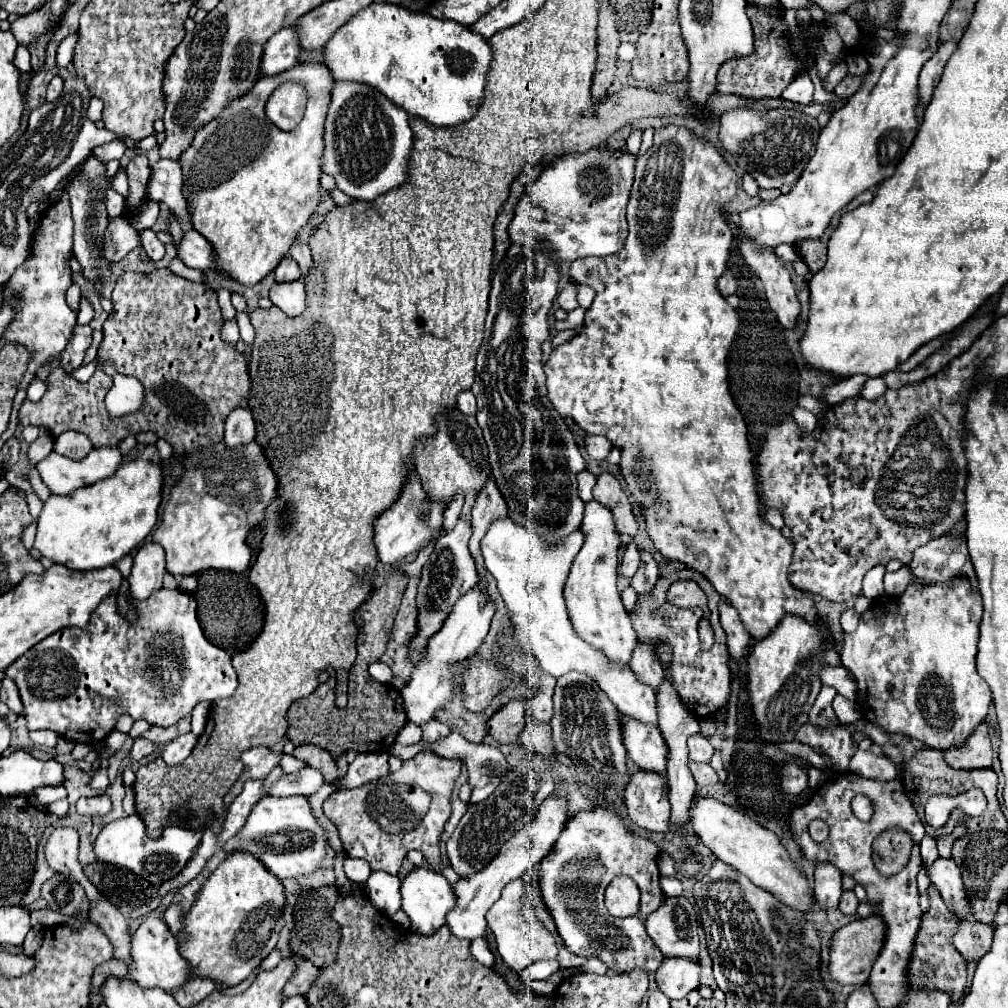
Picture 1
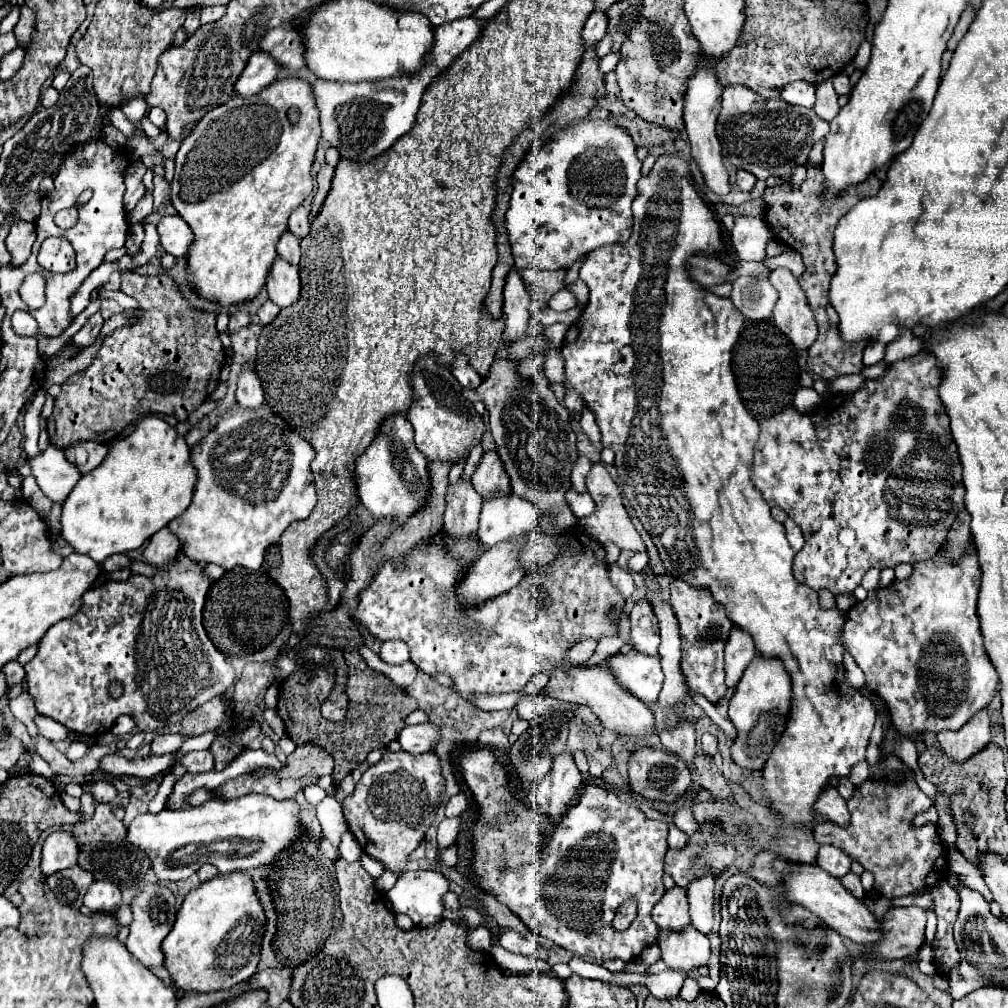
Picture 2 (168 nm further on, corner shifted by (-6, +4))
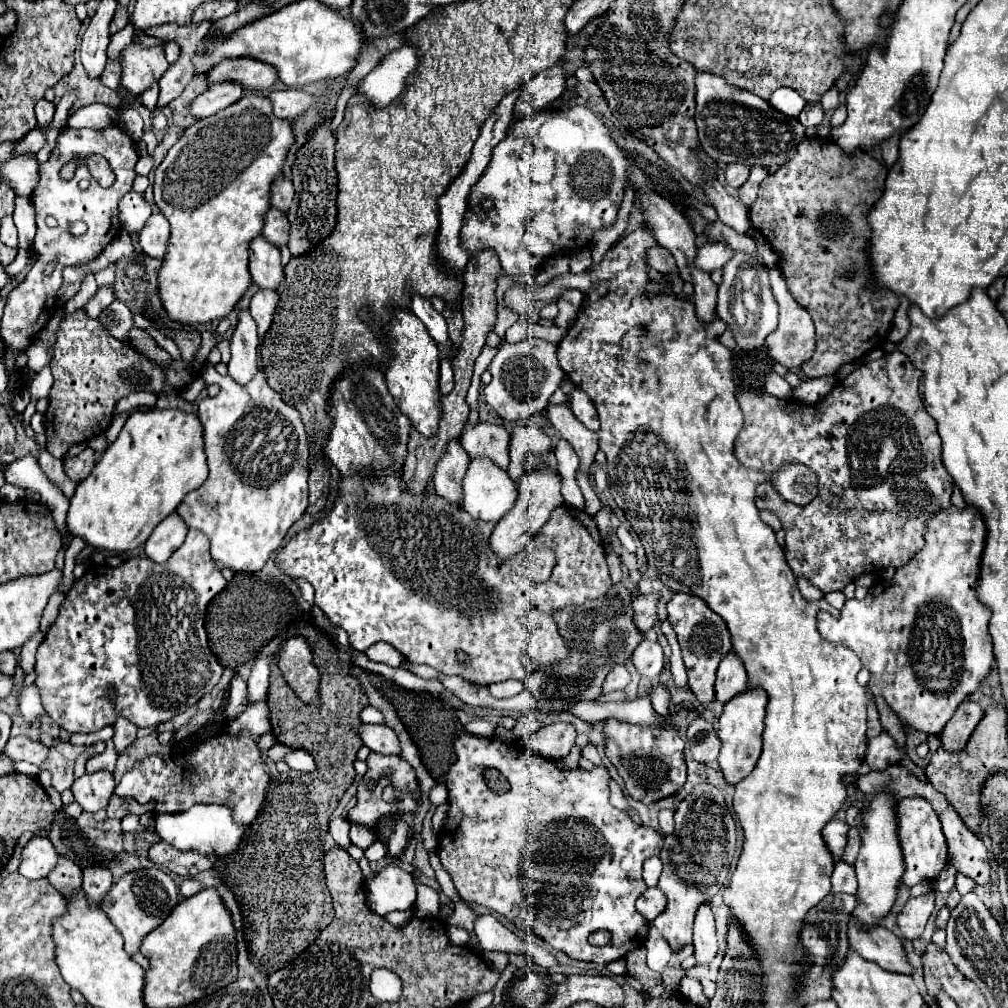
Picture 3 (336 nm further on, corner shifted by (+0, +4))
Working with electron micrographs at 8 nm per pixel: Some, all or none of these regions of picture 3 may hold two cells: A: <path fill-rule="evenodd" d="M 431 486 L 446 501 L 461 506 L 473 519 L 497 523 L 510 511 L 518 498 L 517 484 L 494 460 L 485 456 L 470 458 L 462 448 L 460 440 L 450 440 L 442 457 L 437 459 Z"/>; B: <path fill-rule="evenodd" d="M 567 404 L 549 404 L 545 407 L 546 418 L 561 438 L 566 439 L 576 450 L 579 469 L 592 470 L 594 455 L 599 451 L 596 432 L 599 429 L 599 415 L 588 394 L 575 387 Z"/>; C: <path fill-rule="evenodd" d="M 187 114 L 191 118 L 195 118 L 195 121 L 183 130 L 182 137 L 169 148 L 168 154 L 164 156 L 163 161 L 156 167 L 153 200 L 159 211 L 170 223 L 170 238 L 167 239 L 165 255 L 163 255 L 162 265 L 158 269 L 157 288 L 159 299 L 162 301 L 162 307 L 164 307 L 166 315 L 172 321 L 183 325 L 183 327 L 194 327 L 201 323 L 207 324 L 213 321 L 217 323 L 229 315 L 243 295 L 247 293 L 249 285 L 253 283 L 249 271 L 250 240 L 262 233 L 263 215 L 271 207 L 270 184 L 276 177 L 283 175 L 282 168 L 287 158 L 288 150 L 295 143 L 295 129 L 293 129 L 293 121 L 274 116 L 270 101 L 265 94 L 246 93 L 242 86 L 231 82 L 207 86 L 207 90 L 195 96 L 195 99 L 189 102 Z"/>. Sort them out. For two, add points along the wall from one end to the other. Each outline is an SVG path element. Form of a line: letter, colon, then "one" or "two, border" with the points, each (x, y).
A: two, border (470, 458), (466, 463), (465, 471), (461, 478), (461, 505)
B: two, border (568, 403), (573, 414), (587, 428), (595, 432)
C: two, border (245, 92), (240, 98), (217, 113), (195, 120)

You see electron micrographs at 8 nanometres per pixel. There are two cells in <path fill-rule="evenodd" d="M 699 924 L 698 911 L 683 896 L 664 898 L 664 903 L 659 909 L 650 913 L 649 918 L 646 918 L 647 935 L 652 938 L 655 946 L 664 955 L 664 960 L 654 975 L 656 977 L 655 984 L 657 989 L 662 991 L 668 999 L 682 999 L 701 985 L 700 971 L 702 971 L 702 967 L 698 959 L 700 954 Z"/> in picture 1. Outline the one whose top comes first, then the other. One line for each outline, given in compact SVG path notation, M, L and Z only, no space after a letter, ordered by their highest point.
M686 897L664 898L664 903L658 910L650 913L646 918L647 935L652 938L655 946L663 953L664 958L679 957L697 959L700 954L698 925L700 924L698 911Z
M664 958L655 972L655 984L668 999L682 999L701 985L700 971L702 967L698 958Z

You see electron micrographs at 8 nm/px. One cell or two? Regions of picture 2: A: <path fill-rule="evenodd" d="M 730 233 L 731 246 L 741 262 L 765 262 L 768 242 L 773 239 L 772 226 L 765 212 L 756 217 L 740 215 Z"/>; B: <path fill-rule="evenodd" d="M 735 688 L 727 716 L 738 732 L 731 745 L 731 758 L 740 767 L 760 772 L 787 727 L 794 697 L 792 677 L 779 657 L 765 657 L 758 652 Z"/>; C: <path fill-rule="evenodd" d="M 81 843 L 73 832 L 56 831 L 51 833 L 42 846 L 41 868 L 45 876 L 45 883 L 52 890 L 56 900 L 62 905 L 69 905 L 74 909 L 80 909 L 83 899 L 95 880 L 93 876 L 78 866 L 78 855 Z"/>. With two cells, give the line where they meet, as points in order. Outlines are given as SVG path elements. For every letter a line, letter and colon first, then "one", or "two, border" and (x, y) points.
A: one
B: one
C: two, border (77, 865), (61, 868), (45, 877)

